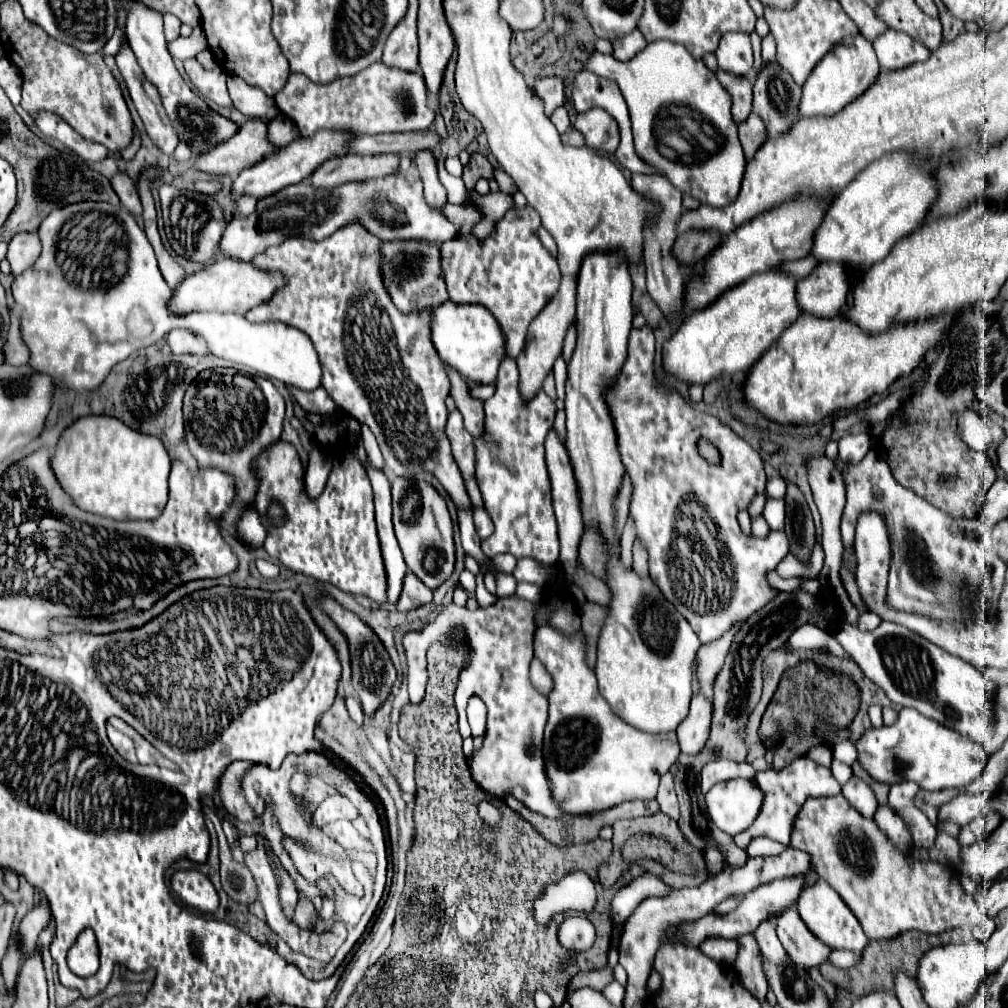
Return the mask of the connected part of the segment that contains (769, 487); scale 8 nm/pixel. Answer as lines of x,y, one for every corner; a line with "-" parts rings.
774,476
766,484
766,494
768,496
774,496
774,498
782,498
786,494
786,482
780,476

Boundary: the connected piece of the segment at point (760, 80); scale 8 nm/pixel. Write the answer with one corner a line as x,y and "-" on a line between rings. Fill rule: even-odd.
776,62
762,66
762,70
754,82
752,112
764,120
768,136
778,136
778,134
786,132
790,128
790,124
798,118
800,94
802,94
802,88
790,78
790,74
786,74
786,70
782,70
782,66
778,66

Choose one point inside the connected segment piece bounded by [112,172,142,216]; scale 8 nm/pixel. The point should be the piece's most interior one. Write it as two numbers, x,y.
123,186

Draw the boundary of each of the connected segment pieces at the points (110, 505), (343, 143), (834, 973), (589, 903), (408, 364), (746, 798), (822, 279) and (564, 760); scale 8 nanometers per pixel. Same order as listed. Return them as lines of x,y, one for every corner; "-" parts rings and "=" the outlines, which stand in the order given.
82,416
74,424
70,424
58,440
50,466
54,470
54,476
58,478
58,484
74,500
78,508
104,518
152,520
162,514
168,502
170,456
160,438
138,434
110,416
=
322,130
318,134
314,134
312,138
298,138
292,144
284,146
280,152
270,154
268,158
264,158
262,162
258,162
252,168
246,168
244,172
240,172
234,182
232,182
232,200
234,204
238,204
240,196
252,196
252,198
266,198
266,194
276,194
278,190
290,186
290,184
298,184
302,180
306,180
324,160
330,160
334,156
344,156
348,152
348,140
350,134
346,132
328,132
=
954,928
954,930
948,930
944,934
922,934
922,932
912,932
908,930
906,934
898,934
898,938
888,938
888,940
882,940
882,942
868,942
868,952
866,956
862,958
862,962
850,970
838,970
836,966
824,962
820,966
820,972
832,980
834,984
840,984
852,992
856,992
858,996
864,996
872,990
880,990
880,988
892,988
892,972
896,968
904,970
906,974
910,974
912,978
916,978
916,966
918,966
918,960
920,956
934,948
934,946
942,946
942,944
952,944
952,942
968,942
972,940
972,934
968,930
962,930
962,928
=
572,872
556,884
548,884
542,898
534,902
534,916
540,924
548,924
558,912
592,912
596,904
596,884
584,872
=
350,222
350,226
342,226
342,230
336,230
330,238
320,242
300,236
286,238
286,242
270,246
258,254
252,260
252,266
266,272
280,272
286,284
274,292
270,302
262,302
262,306
248,310
244,318
250,322
280,320
304,330
318,350
326,392
334,398
340,410
370,426
380,444
386,472
394,476
408,476
412,474
412,466
420,468
422,460
424,468
438,478
456,506
472,506
462,482
462,474
454,462
454,456
450,454
450,442
444,434
448,418
444,398
450,392
450,378
446,378
448,368
438,358
430,338
430,318
434,308
426,308
418,314
402,314
394,306
380,270
382,240
374,234
368,234
360,222
=
726,780
718,782
706,794
706,806
712,822
726,834
736,836
754,818
762,808
762,790
758,790
758,782
754,780
=
838,262
818,264
810,276
796,284
796,302
802,312
818,318
834,318
846,304
850,276
=
540,628
536,632
536,658
554,680
554,688
548,694
550,714
544,728
542,756
546,758
546,778
550,780
552,798
560,804
562,814
590,814
590,810
610,810
626,800
654,798
660,778
670,770
680,754
676,732
648,734
628,726
610,710
608,702
598,692
594,670
586,662
586,648
588,644
582,630
578,630
578,634
566,634
556,628

